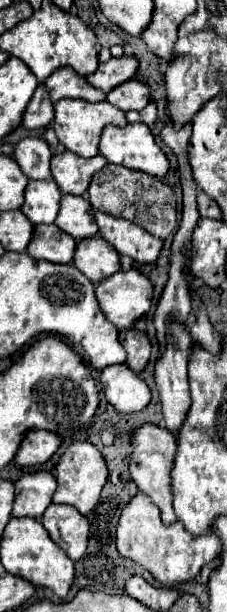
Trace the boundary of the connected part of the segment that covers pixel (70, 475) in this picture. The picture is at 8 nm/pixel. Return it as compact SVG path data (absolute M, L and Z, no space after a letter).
M74 441L56 465L58 489L54 493L54 503L64 503L76 507L82 515L88 515L100 499L100 491L108 479L108 467L100 451L88 441Z

